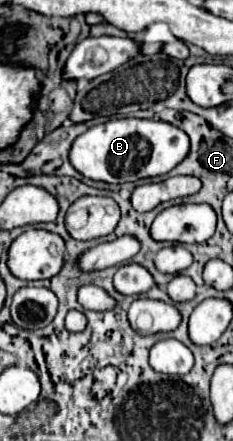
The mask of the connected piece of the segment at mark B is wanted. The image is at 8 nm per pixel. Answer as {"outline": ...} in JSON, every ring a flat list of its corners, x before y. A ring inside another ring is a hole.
{"outline":[[121,118,97,124,77,136,69,160,85,178,109,184,137,182,171,172,189,154,189,136,169,122]]}

